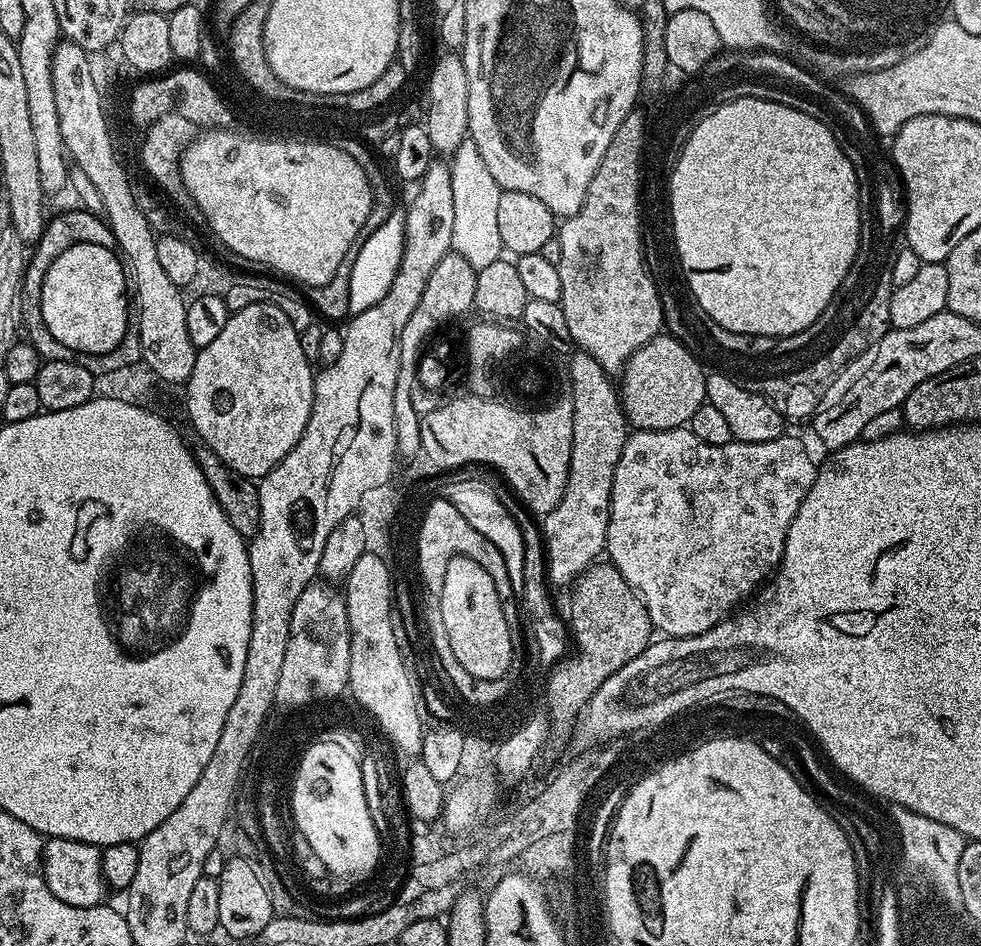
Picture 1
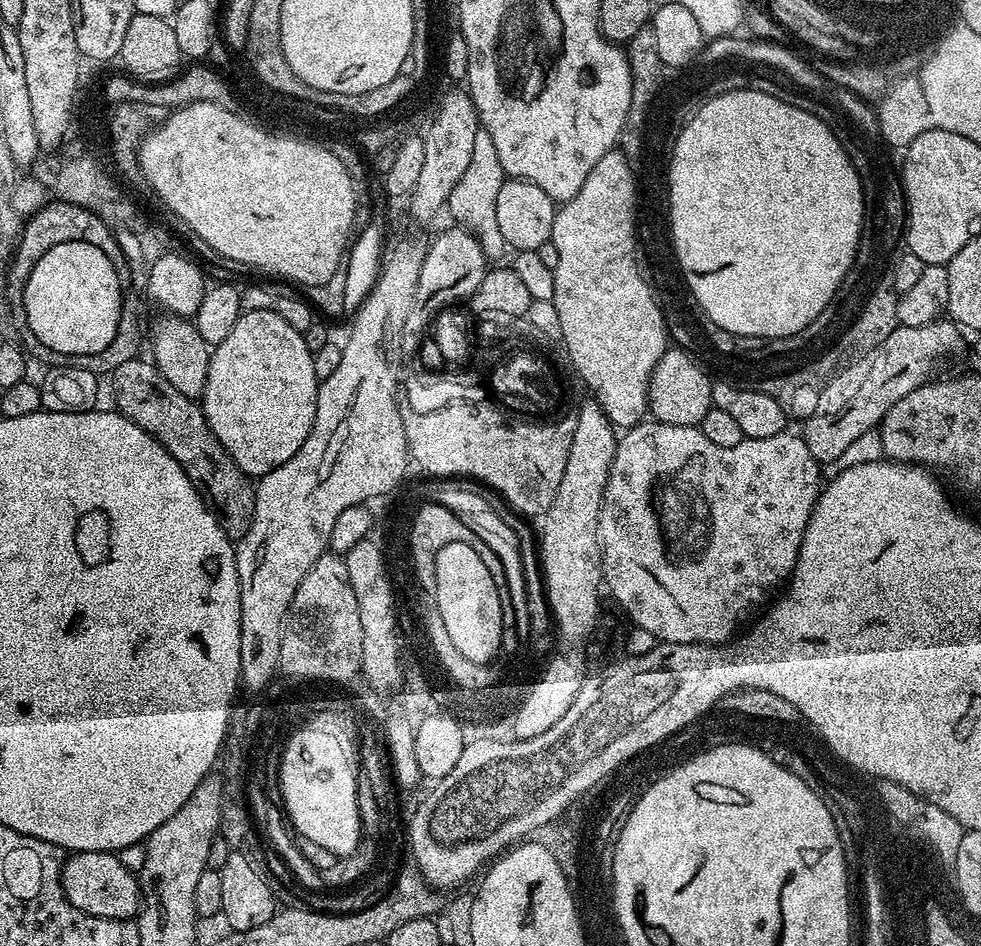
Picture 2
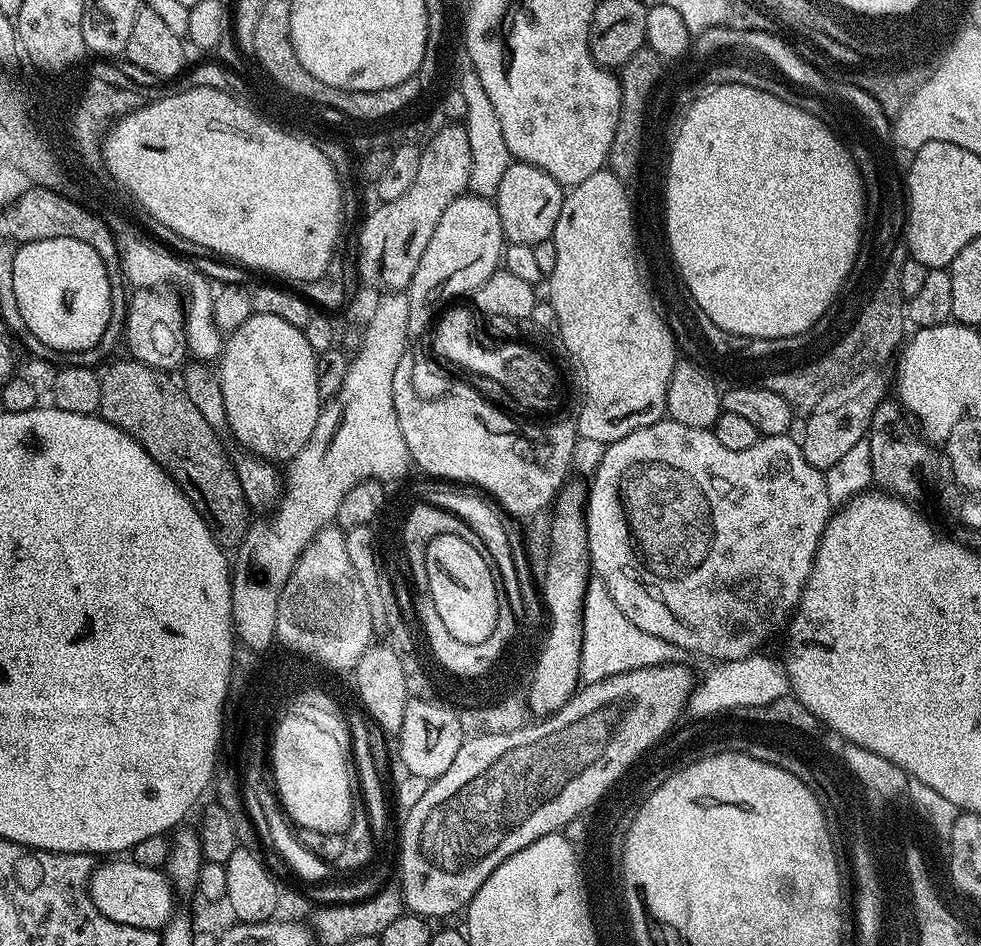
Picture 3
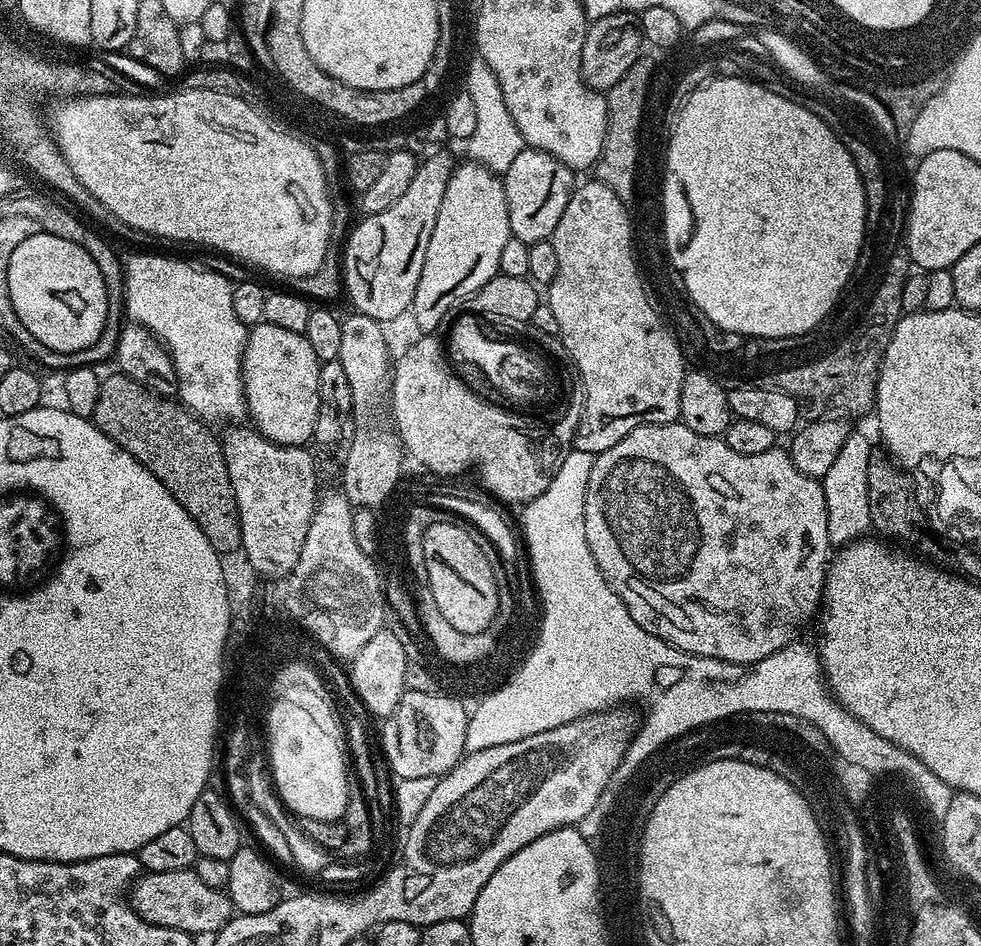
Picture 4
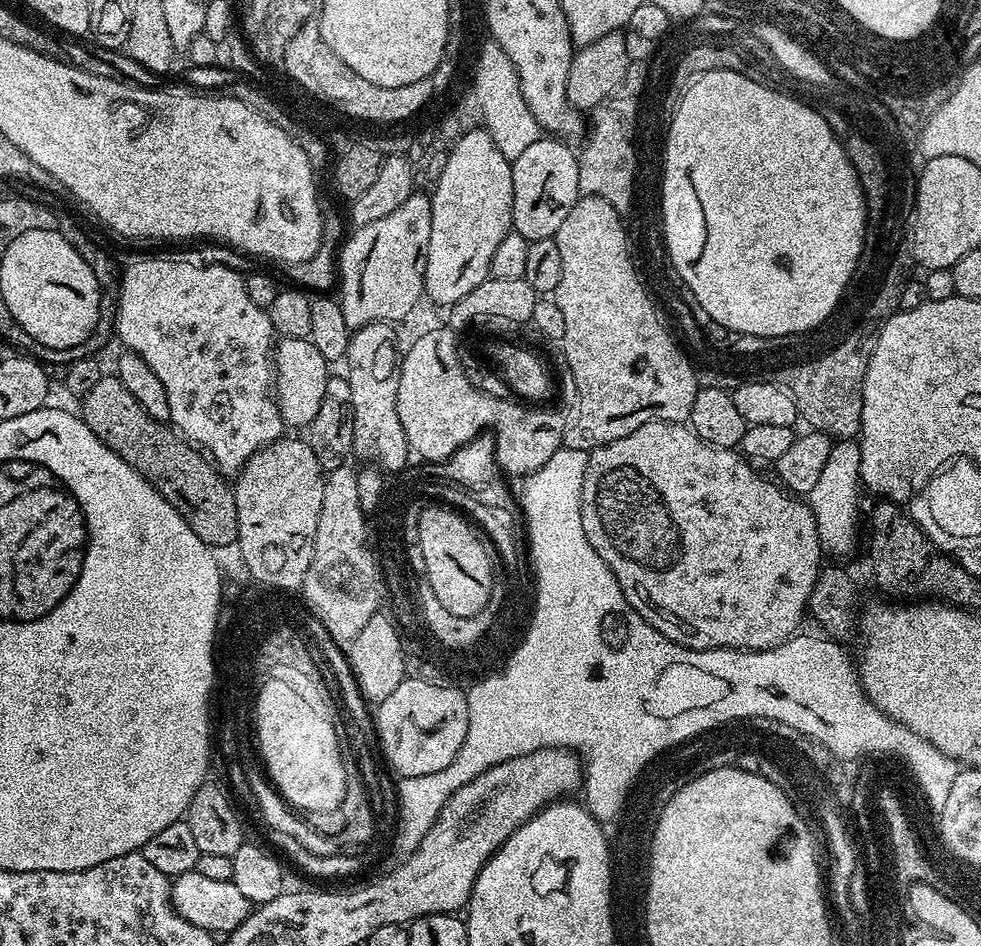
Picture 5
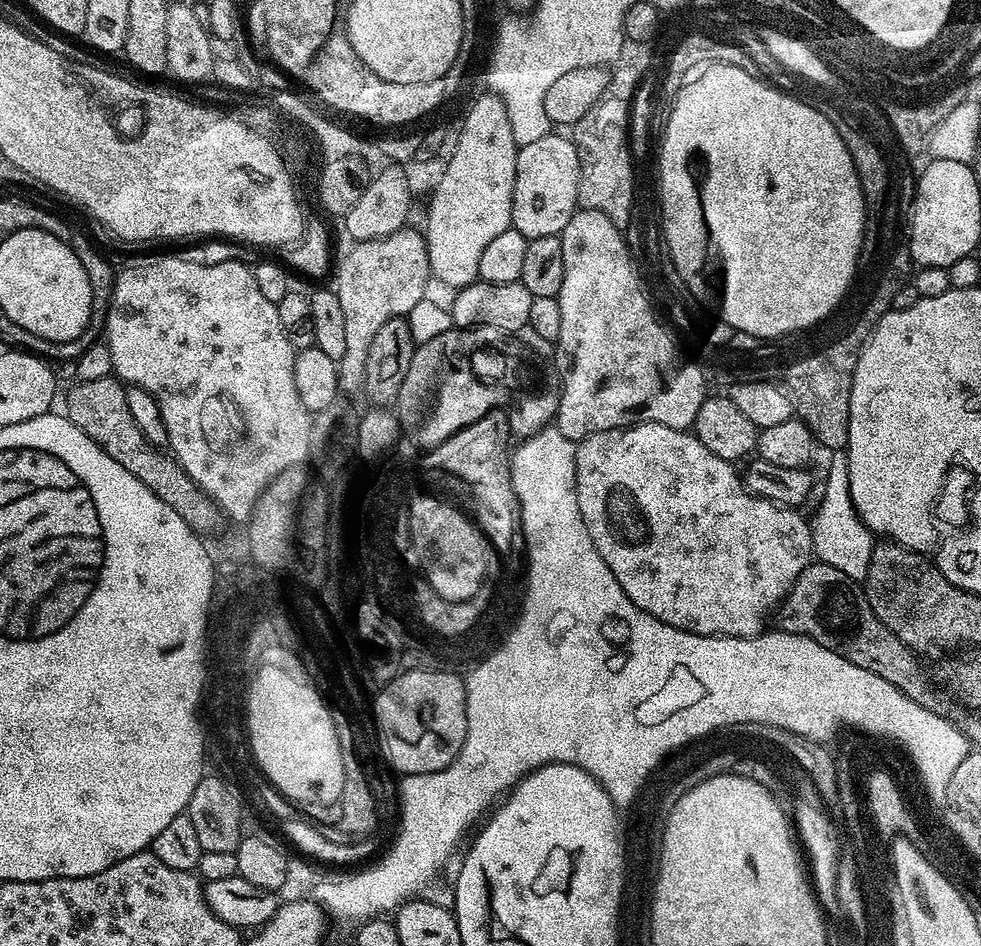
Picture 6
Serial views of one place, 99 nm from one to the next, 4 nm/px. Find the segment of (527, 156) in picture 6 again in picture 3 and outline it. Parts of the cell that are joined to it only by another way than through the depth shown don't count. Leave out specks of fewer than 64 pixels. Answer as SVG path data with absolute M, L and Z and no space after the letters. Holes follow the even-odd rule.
M519 162L509 164L506 174L502 174L502 182L498 182L498 190L494 197L505 241L508 244L533 245L550 240L565 195L565 189L557 180L550 178L546 170L533 164Z

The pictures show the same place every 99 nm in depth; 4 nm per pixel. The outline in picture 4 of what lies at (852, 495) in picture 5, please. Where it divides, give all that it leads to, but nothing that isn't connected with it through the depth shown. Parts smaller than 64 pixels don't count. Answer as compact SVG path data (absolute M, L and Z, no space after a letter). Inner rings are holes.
M849 431L846 442L842 442L842 450L838 450L838 458L830 465L830 470L822 477L826 494L826 526L828 527L828 543L832 546L851 544L861 539L864 531L872 528L870 518L870 490L868 489L868 471L874 445L868 441L864 432Z

